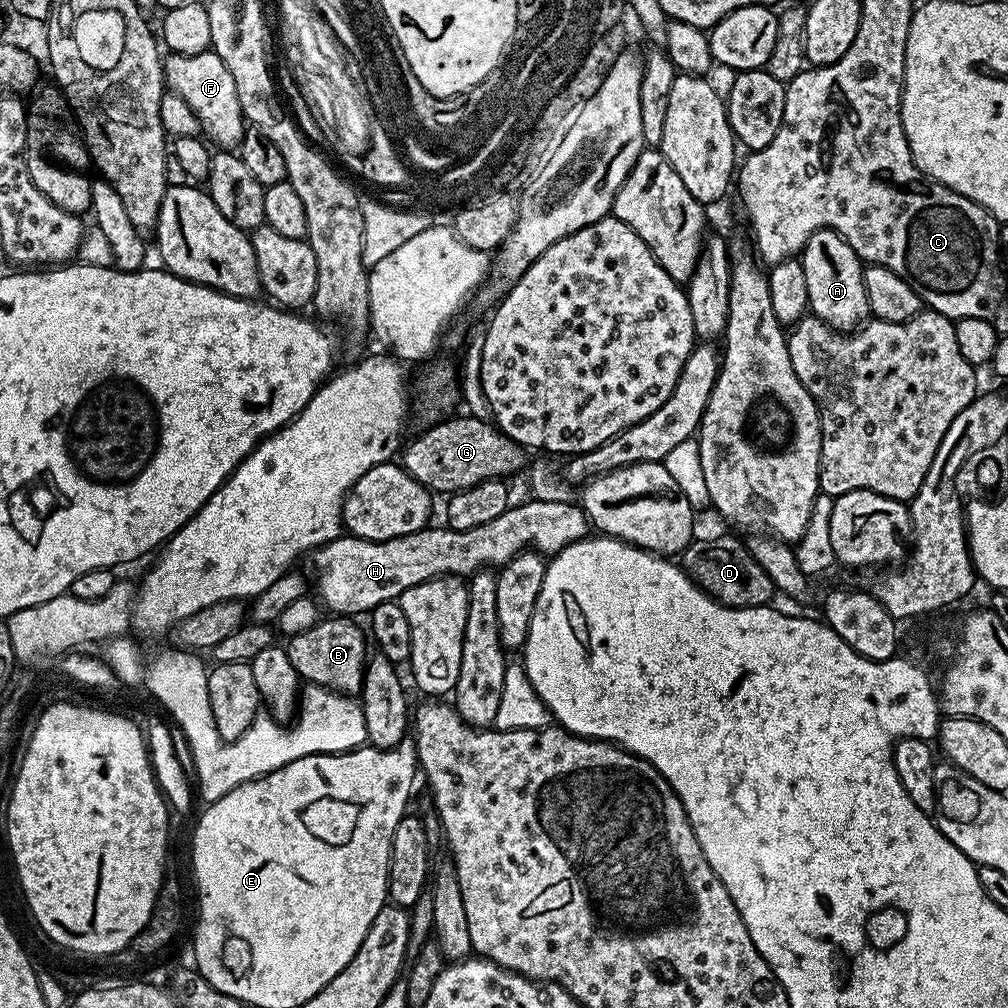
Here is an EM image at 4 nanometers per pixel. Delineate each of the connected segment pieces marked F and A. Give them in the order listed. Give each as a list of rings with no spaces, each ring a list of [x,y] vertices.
[[[213,50],[193,56],[169,55],[164,63],[164,79],[167,87],[186,100],[190,110],[200,123],[200,131],[217,149],[232,150],[239,145],[246,131],[246,121],[241,103],[238,102],[237,87],[226,63]]]
[[[823,228],[821,232],[813,234],[810,242],[806,242],[802,259],[811,315],[837,330],[855,329],[869,315],[866,286],[863,282],[865,265],[860,256],[837,232]]]

